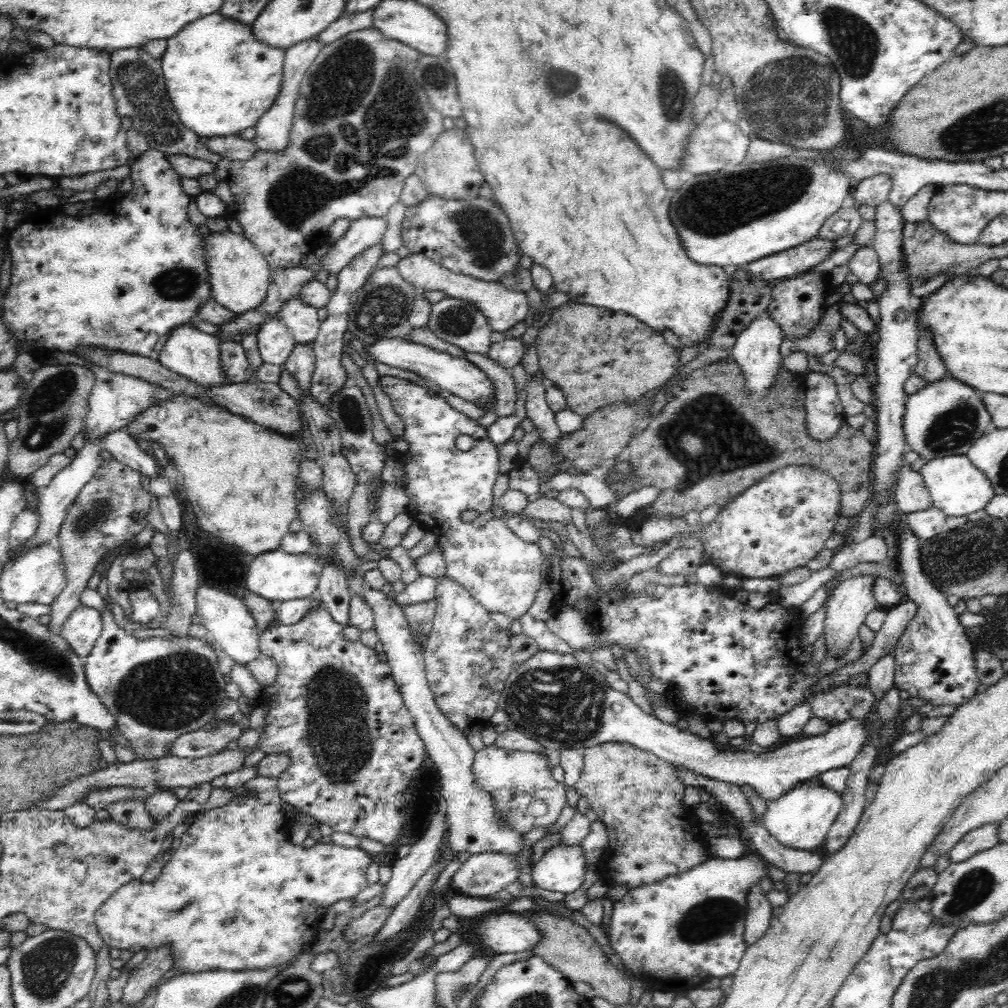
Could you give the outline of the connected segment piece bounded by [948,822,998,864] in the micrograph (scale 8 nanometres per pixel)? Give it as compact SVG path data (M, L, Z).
M998 822L971 830L948 852L950 864L968 860L972 855L998 844Z

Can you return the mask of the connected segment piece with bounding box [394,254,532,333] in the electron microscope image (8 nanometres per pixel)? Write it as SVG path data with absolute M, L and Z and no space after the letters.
M410 254L400 258L394 267L398 269L398 273L404 281L415 286L417 290L439 290L446 297L472 303L476 307L476 311L480 311L486 317L487 325L494 332L503 333L518 322L528 322L527 316L532 313L526 290L510 290L499 282L486 282L465 274L456 274L440 266L426 255Z

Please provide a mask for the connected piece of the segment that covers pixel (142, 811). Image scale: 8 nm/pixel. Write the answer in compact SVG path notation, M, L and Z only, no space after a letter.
M124 798L105 806L112 821L130 830L153 831L160 822L147 811L146 798Z

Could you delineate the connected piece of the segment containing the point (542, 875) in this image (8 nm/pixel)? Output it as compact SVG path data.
M580 845L550 848L531 870L532 883L536 888L565 896L580 890L586 873Z

